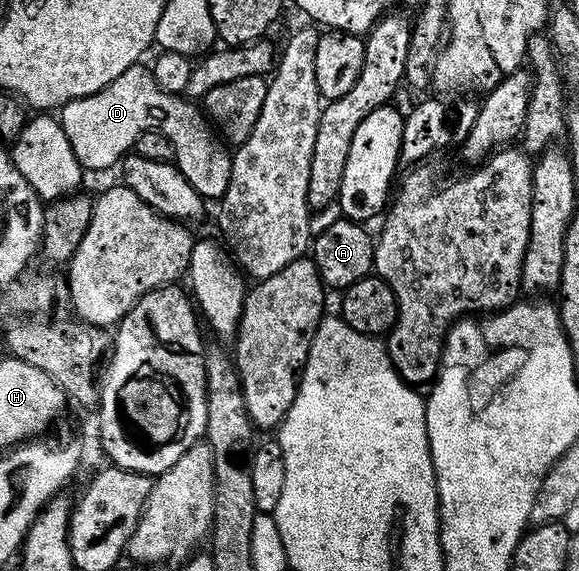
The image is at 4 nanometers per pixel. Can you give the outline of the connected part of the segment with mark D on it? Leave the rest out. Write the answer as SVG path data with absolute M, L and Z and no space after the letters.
M136 64L125 68L125 72L121 72L121 76L117 76L117 80L113 80L105 88L64 104L57 117L65 136L69 136L69 144L73 144L73 156L77 156L84 171L109 169L115 161L116 165L134 147L136 140L146 130L159 130L171 142L174 165L178 166L191 187L203 199L222 199L225 188L229 188L232 151L225 145L224 139L216 133L206 113L194 101L161 89L146 65Z

